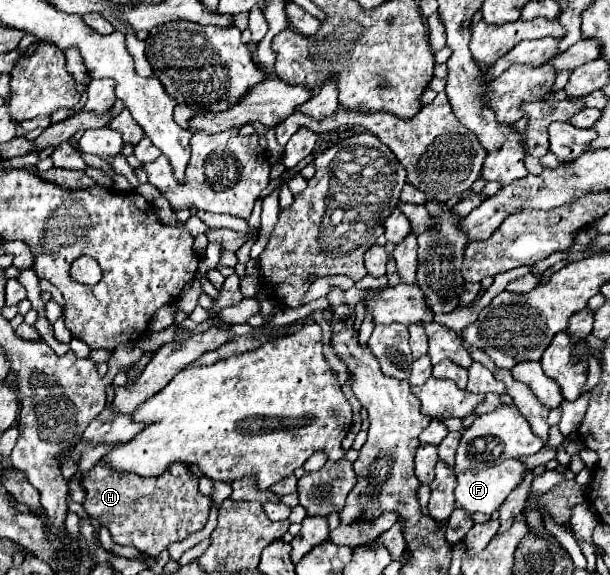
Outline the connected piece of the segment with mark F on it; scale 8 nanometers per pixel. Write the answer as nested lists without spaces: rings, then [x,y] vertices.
[[[505,460],[491,468],[469,468],[457,472],[457,486],[455,486],[455,508],[465,512],[481,512],[481,514],[493,514],[509,496],[509,492],[521,482],[523,472],[527,468],[519,460]]]

